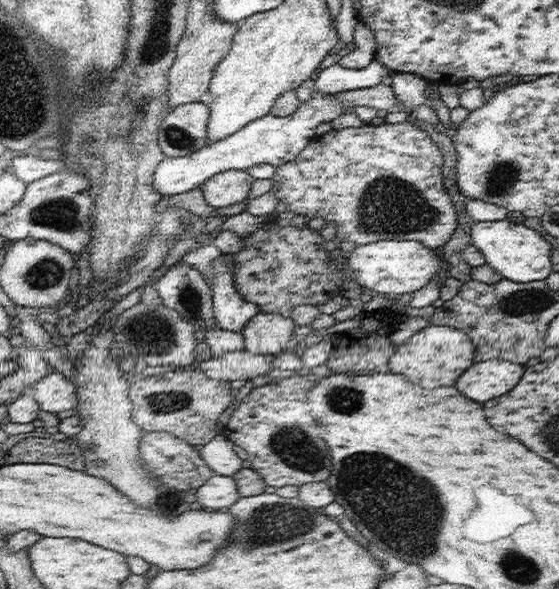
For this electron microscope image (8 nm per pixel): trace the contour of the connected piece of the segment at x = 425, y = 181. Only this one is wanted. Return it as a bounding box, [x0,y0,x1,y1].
[274,121,458,249]

